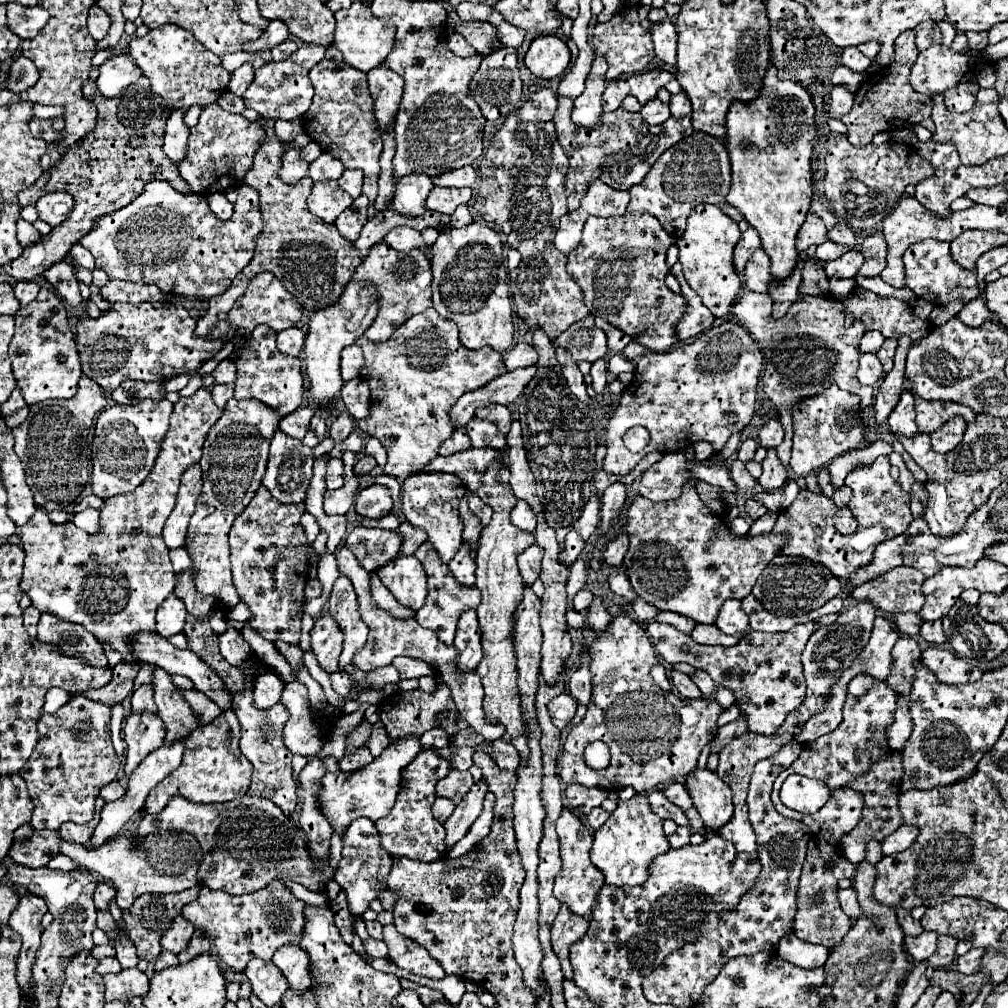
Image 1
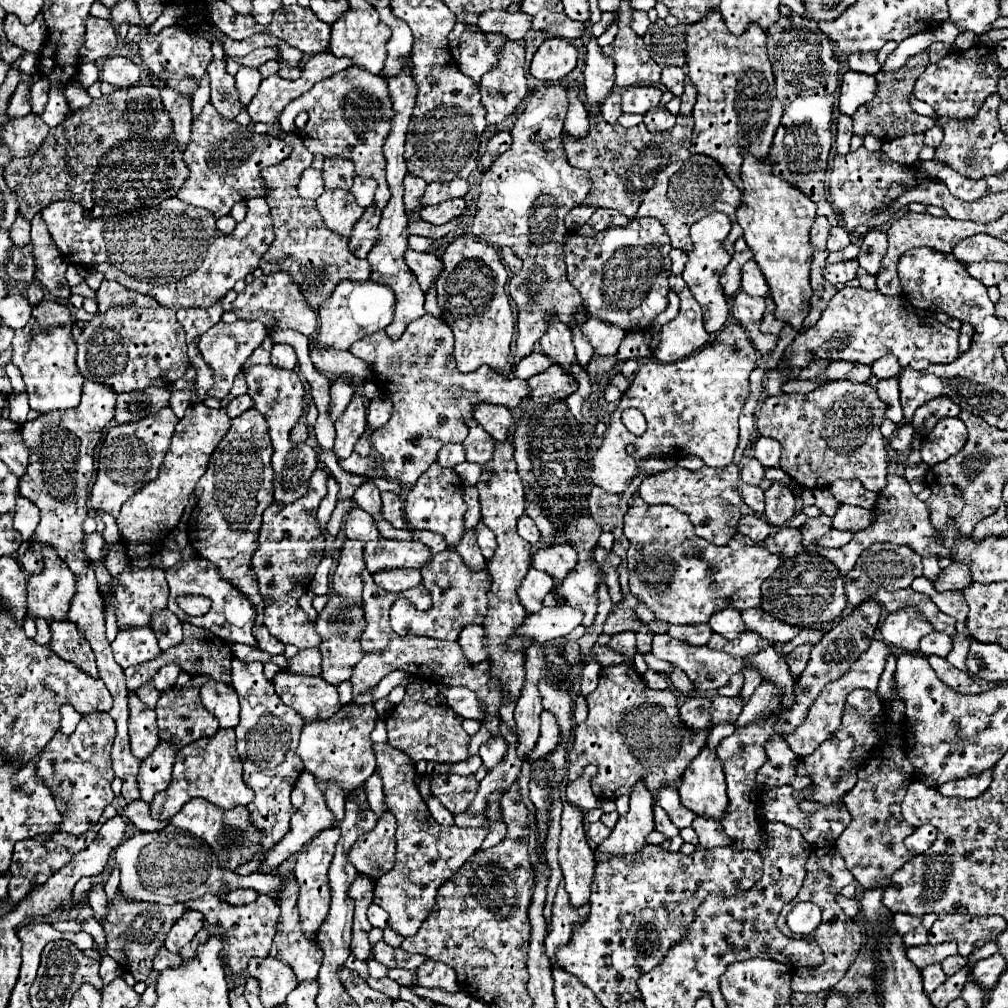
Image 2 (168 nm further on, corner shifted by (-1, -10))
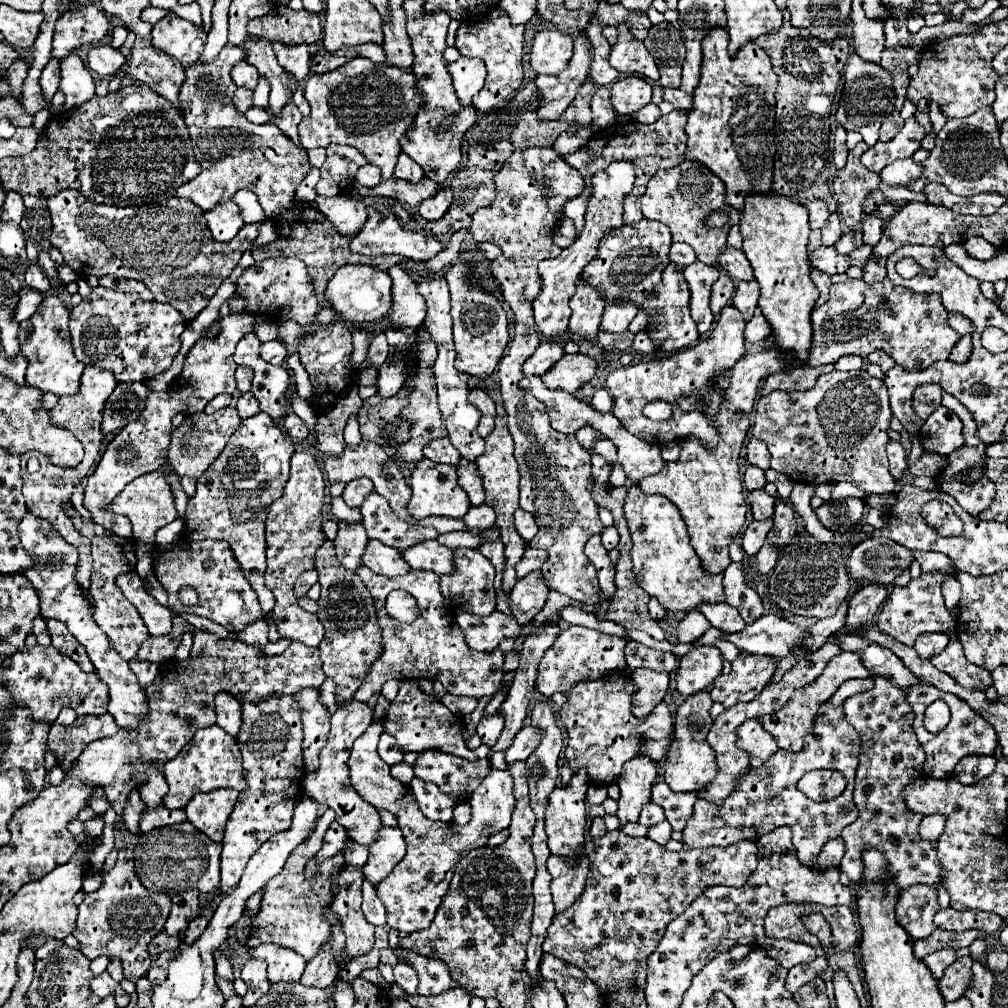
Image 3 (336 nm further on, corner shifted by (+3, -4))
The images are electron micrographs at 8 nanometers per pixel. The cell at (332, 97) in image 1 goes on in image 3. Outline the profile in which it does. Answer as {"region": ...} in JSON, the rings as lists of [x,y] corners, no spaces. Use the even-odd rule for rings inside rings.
{"region":[[[355,58],[333,72],[311,74],[305,82],[305,100],[311,106],[311,114],[299,124],[299,142],[305,150],[319,146],[327,148],[331,142],[349,144],[357,148],[369,164],[381,168],[381,180],[393,178],[393,168],[397,164],[397,156],[401,154],[399,138],[403,136],[403,130],[413,124],[417,106],[421,104],[413,72],[399,72],[399,68],[387,68],[387,64],[371,64],[369,60]]]}

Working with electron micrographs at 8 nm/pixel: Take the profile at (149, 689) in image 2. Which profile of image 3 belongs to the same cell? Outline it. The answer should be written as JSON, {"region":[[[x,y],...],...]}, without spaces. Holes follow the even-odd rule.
{"region":[[[135,658],[129,662],[129,666],[131,666],[131,670],[135,672],[135,676],[137,676],[137,680],[139,680],[139,686],[141,688],[147,688],[153,680],[155,680],[155,676],[157,676],[157,664],[147,664],[147,662],[137,662]]]}

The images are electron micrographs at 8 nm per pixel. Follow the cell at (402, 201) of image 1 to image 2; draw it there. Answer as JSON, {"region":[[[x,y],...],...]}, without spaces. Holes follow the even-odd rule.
{"region":[[[411,172],[405,174],[405,180],[403,180],[403,186],[405,186],[405,194],[403,194],[403,200],[405,200],[405,208],[411,212],[411,210],[417,210],[419,208],[419,198],[423,196],[425,192],[425,186],[427,182]]]}

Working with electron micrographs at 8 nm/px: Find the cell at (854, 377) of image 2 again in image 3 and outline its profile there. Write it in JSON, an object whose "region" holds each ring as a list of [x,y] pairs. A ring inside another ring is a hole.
{"region":[[[843,356],[835,362],[837,370],[861,370],[863,358],[861,356]]]}

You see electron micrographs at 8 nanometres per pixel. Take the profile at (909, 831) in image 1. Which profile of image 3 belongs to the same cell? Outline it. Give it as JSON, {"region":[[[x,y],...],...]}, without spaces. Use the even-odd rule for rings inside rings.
{"region":[[[925,816],[919,824],[919,836],[923,840],[937,840],[943,832],[943,816]]]}

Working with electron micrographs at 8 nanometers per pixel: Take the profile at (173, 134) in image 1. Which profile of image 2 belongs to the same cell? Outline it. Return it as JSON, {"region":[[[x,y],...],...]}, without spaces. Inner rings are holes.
{"region":[[[149,74],[149,78],[151,78],[153,86],[159,88],[163,106],[173,120],[173,130],[175,130],[175,138],[179,142],[179,150],[185,150],[191,140],[191,124],[193,124],[191,100],[183,98],[183,94],[175,94],[175,90],[163,86],[163,82],[159,82],[159,78],[155,78],[153,74]]]}

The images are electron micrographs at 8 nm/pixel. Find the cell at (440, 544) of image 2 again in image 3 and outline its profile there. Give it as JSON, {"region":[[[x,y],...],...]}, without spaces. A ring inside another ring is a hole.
{"region":[[[459,530],[459,532],[445,532],[445,534],[439,534],[437,536],[437,542],[439,544],[443,544],[443,546],[447,546],[447,548],[479,548],[483,542],[479,540],[479,538],[475,538],[475,536],[469,536],[469,532],[463,532],[463,530]]]}

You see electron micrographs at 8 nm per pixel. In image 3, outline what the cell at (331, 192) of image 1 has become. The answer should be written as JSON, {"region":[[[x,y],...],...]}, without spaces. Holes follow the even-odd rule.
{"region":[[[339,192],[331,198],[317,196],[315,208],[327,216],[327,220],[337,228],[345,238],[353,238],[367,220],[367,206],[361,198],[355,198],[347,192]]]}

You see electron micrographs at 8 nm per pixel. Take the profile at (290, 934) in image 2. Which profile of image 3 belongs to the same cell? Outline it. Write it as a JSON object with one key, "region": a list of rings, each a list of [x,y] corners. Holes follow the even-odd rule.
{"region":[[[327,808],[323,812],[323,816],[317,820],[313,834],[307,840],[303,840],[295,848],[295,852],[291,852],[283,870],[267,882],[263,902],[261,902],[263,908],[253,918],[253,924],[255,924],[255,928],[259,928],[259,932],[255,932],[255,936],[251,936],[251,940],[247,940],[247,946],[257,946],[261,942],[273,942],[273,944],[279,944],[283,948],[289,948],[289,950],[301,954],[305,960],[311,960],[317,956],[317,952],[329,940],[331,928],[327,928],[327,920],[323,920],[323,916],[321,916],[321,908],[323,908],[323,904],[327,904],[327,872],[331,872],[331,868],[339,868],[339,864],[345,864],[345,860],[341,854],[335,854],[331,860],[325,860],[323,868],[319,868],[319,876],[315,876],[315,880],[307,880],[303,876],[303,864],[307,864],[307,860],[311,856],[315,856],[315,852],[321,848],[325,830],[329,828],[331,822],[335,822],[335,810]]]}

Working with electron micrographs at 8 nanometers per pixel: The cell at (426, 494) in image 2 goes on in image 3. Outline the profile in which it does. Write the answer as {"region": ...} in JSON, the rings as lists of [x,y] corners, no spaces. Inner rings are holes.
{"region":[[[423,458],[419,464],[415,464],[413,472],[411,472],[411,500],[407,504],[407,512],[413,518],[427,518],[427,516],[447,516],[447,518],[463,518],[467,514],[467,510],[471,508],[469,498],[465,494],[465,490],[459,488],[457,484],[457,474],[455,474],[455,466],[449,464],[437,464],[429,458]]]}

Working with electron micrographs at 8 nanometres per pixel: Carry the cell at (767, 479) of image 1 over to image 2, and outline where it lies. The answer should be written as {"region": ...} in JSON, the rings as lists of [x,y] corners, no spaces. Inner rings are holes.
{"region":[[[773,484],[765,492],[765,516],[771,526],[785,526],[795,516],[795,496],[783,484]]]}

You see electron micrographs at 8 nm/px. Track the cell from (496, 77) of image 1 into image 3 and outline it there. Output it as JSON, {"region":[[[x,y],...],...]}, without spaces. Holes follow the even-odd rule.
{"region":[[[491,8],[489,12],[477,14],[471,20],[463,20],[457,30],[455,48],[457,50],[469,50],[469,56],[477,56],[487,66],[487,78],[485,86],[479,94],[473,96],[473,106],[479,112],[489,112],[497,106],[501,106],[513,92],[517,92],[523,84],[523,26],[511,26],[509,18],[497,10]],[[475,36],[475,38],[473,38]]]}

